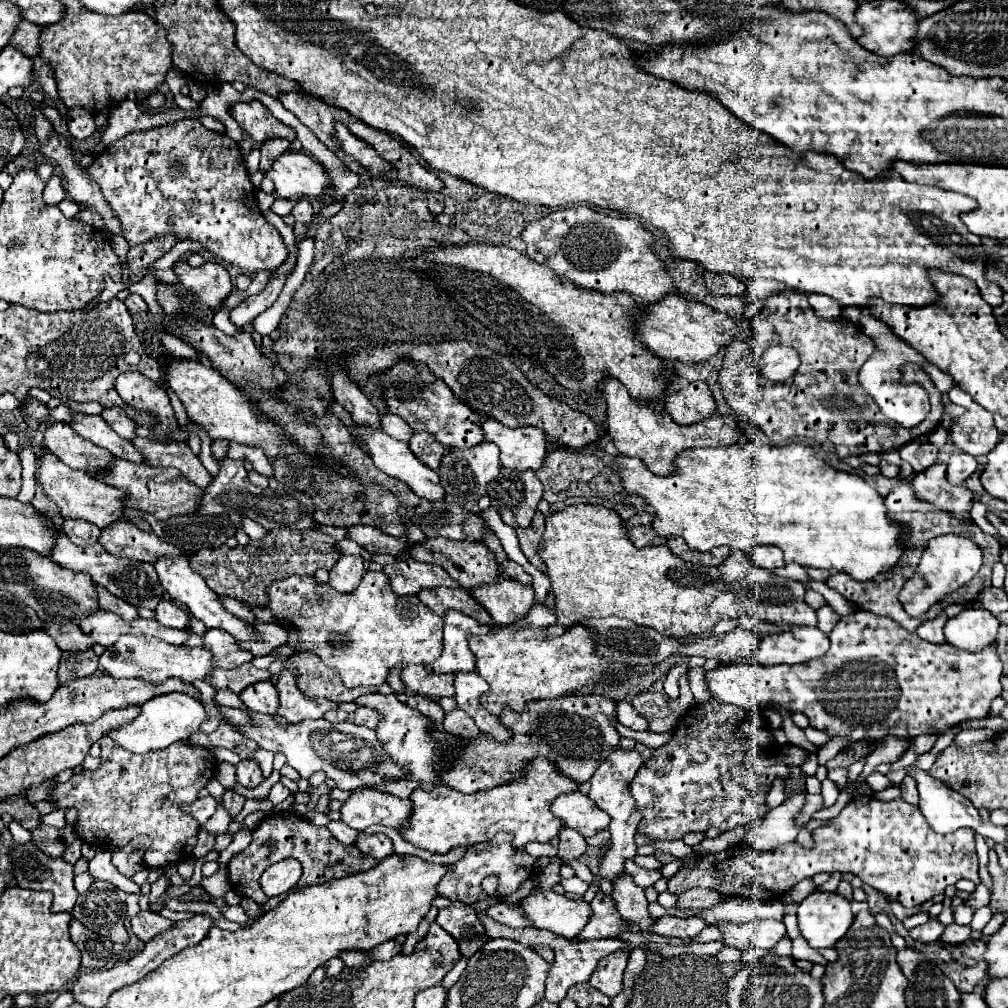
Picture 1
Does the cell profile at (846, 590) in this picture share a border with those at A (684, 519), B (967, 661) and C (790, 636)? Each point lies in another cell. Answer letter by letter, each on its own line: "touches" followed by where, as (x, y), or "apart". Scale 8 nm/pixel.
A: touches (863, 581)
B: touches (887, 617)
C: apart

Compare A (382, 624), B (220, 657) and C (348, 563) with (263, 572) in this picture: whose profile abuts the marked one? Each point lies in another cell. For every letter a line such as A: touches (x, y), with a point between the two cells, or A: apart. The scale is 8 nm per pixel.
A: touches (282, 579)
B: apart
C: touches (335, 563)

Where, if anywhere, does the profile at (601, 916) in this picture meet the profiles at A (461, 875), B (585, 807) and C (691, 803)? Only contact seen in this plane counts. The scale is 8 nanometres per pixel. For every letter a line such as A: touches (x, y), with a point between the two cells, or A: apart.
A: apart
B: apart
C: apart

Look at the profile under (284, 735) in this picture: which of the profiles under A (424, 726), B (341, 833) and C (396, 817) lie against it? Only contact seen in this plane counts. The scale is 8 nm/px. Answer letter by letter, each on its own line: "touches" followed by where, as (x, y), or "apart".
A: touches (390, 756)
B: apart
C: touches (364, 786)

